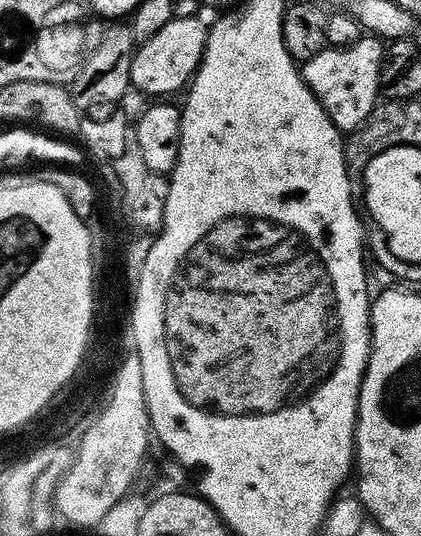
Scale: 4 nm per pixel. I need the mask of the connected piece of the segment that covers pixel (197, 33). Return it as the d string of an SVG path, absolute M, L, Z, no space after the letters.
M197 16L172 18L166 21L166 25L162 25L162 29L158 29L158 33L154 33L154 37L143 40L133 50L130 77L135 90L140 90L144 95L152 95L148 97L172 97L175 91L183 92L191 84L192 76L204 60L204 46L208 40L208 27L201 19Z

